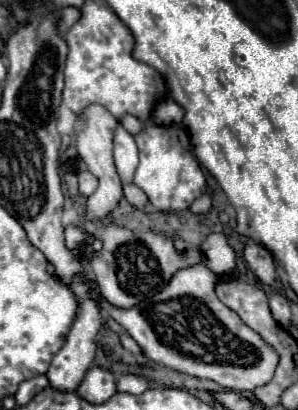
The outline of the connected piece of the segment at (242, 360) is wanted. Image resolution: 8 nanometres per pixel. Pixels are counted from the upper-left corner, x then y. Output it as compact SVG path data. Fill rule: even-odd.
M195 264L175 272L151 302L141 302L129 310L111 308L105 300L101 300L101 306L109 310L113 320L123 326L153 362L187 376L209 378L223 388L249 392L273 378L277 354L215 296L215 282L217 274L203 264Z

